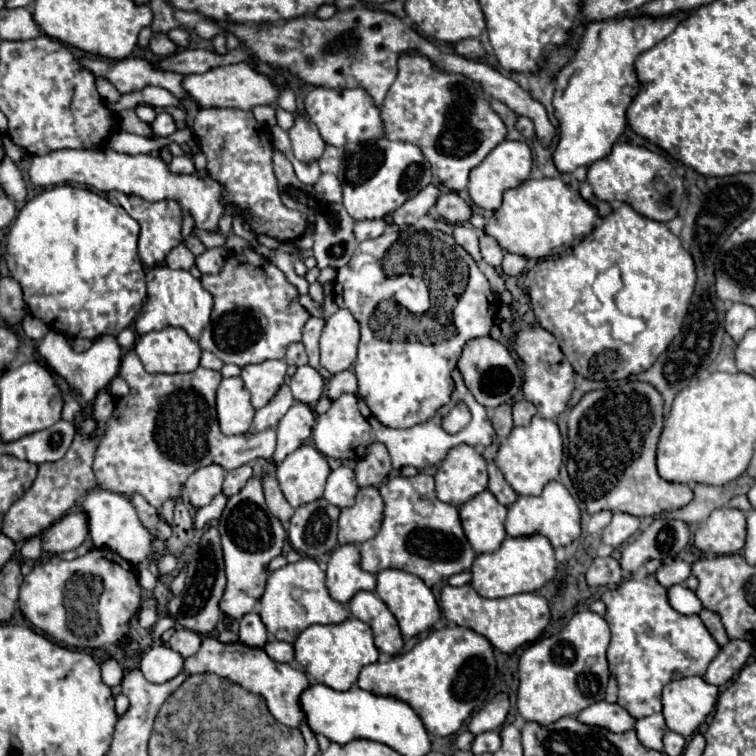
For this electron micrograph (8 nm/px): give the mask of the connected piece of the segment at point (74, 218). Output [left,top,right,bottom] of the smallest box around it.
[6,184,146,340]

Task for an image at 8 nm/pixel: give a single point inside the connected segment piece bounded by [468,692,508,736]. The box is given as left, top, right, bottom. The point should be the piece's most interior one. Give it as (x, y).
(491, 717)

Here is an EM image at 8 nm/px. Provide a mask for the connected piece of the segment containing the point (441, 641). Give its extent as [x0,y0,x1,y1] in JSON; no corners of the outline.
[358,626,496,736]

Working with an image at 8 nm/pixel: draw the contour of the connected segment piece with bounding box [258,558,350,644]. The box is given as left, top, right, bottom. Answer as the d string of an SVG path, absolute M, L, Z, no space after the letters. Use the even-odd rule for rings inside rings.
M300 558L294 564L286 564L284 568L278 568L270 574L266 582L266 592L260 600L260 618L276 640L284 642L294 642L298 634L312 626L312 624L340 624L344 622L350 614L344 608L344 604L332 600L326 588L326 576L312 558ZM298 590L298 594L294 594Z

